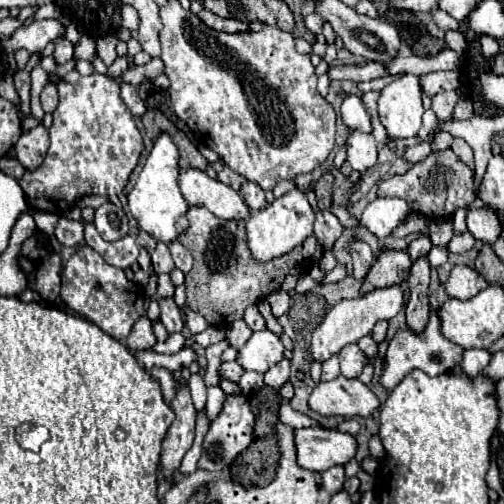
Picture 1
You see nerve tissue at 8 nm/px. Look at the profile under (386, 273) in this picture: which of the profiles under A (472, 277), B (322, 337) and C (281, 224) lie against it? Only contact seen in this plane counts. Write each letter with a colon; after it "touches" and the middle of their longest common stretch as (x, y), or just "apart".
A: apart
B: touches (379, 288)
C: apart

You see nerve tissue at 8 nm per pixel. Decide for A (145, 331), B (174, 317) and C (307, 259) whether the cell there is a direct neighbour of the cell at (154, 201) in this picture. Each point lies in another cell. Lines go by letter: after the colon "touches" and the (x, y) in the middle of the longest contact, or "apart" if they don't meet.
A: apart
B: apart
C: touches (187, 223)

